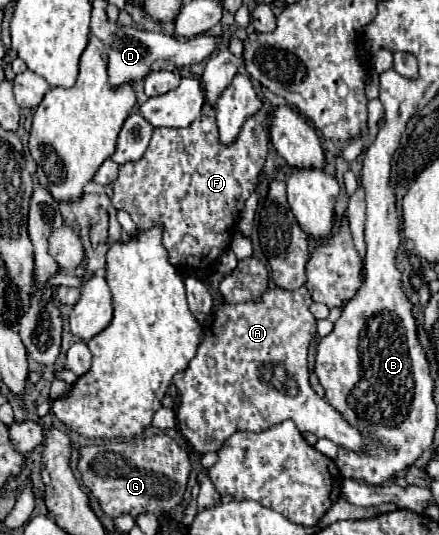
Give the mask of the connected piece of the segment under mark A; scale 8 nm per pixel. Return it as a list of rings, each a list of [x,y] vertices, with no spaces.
[[[305,286],[297,290],[267,288],[259,300],[213,306],[213,322],[205,330],[195,358],[185,372],[173,376],[181,398],[179,430],[199,454],[217,452],[235,432],[265,432],[283,420],[293,420],[301,432],[329,438],[337,446],[363,450],[361,432],[345,424],[309,384],[307,348],[315,334],[309,306],[311,296]]]

